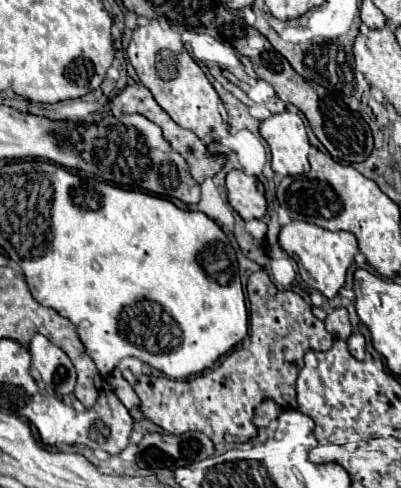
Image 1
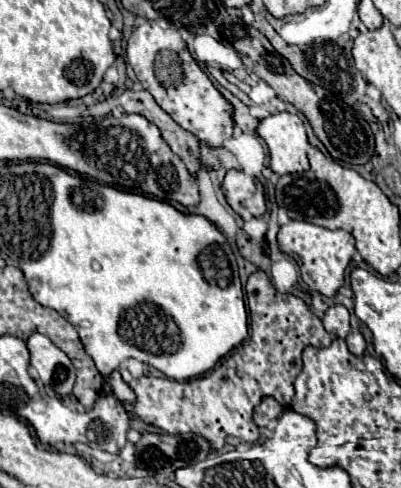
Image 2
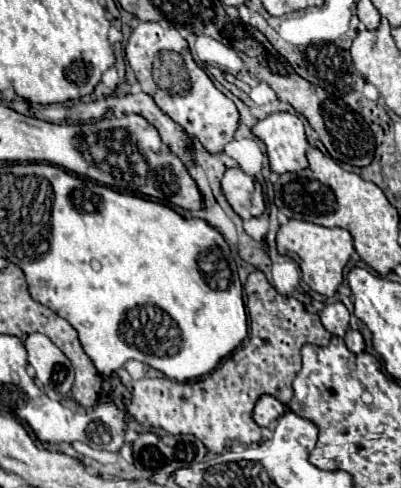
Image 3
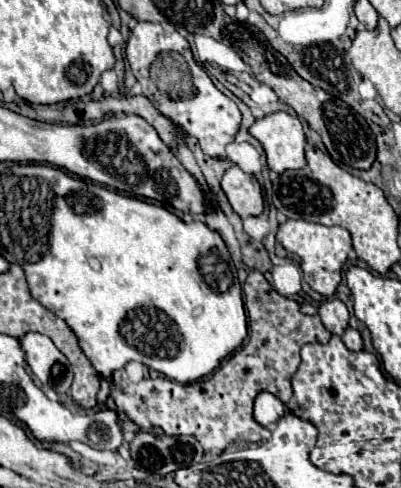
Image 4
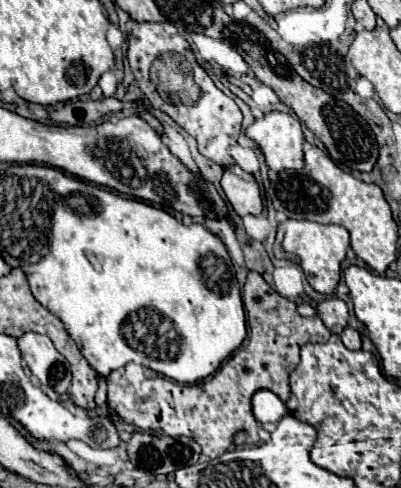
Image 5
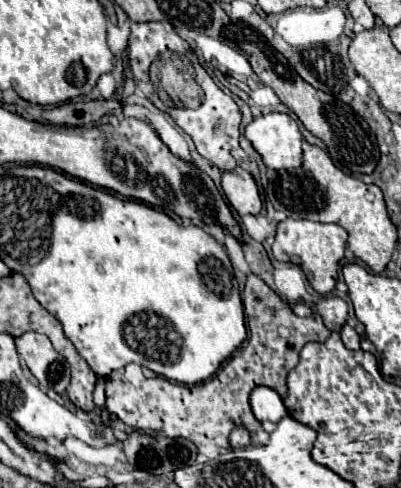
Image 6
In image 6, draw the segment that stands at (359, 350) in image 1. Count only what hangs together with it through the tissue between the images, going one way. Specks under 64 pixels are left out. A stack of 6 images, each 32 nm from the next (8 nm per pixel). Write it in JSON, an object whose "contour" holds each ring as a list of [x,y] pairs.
{"contour":[[[344,324],[342,330],[340,330],[340,334],[342,334],[342,342],[344,342],[346,348],[350,348],[350,350],[360,348],[360,338],[358,338],[358,334],[356,334],[356,330],[352,326]]]}

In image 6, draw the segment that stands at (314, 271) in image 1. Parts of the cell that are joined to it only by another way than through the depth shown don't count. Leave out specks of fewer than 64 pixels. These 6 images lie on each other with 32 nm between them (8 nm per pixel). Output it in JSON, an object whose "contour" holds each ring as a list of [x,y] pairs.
{"contour":[[[286,218],[284,222],[278,224],[278,234],[272,244],[272,254],[280,262],[294,262],[298,264],[312,288],[326,296],[334,290],[334,284],[338,280],[338,270],[340,270],[340,260],[344,258],[344,248],[346,248],[346,230],[338,224],[322,224],[322,222],[312,222],[312,220],[292,220]]]}

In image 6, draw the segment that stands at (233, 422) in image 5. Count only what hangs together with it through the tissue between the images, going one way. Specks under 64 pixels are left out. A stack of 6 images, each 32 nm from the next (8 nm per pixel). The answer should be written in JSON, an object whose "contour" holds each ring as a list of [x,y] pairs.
{"contour":[[[254,274],[248,276],[242,302],[248,318],[248,344],[234,352],[210,380],[190,388],[186,384],[172,384],[170,380],[158,376],[144,378],[138,386],[134,386],[116,370],[106,378],[104,410],[118,416],[134,430],[154,430],[166,434],[168,438],[186,438],[196,444],[199,455],[207,458],[216,458],[228,448],[228,432],[234,426],[246,426],[254,436],[260,422],[252,416],[248,402],[252,388],[264,384],[274,388],[284,398],[286,374],[298,364],[298,354],[304,344],[324,342],[330,336],[330,330],[316,314],[308,318],[296,316],[292,306]]]}

